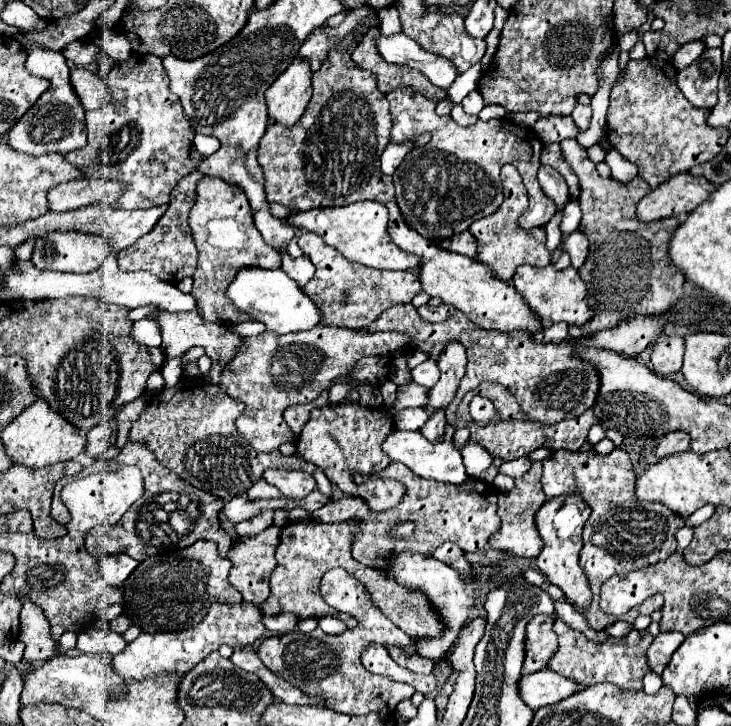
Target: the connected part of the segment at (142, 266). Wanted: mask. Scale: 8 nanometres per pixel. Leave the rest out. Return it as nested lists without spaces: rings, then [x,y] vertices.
[[[192,172],[190,176],[184,176],[170,194],[168,210],[162,214],[158,224],[152,228],[150,234],[142,236],[132,246],[118,252],[118,266],[122,270],[146,270],[158,276],[164,282],[178,284],[182,278],[192,276],[196,270],[196,246],[192,240],[192,232],[188,226],[188,212],[196,198],[196,182],[202,178],[202,174]]]

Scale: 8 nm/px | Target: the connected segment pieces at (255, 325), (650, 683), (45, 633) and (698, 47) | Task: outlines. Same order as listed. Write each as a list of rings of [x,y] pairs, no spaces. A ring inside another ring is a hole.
[[[246,321],[237,325],[233,325],[231,328],[235,333],[242,337],[256,336],[266,331],[264,324],[256,321]]]
[[[650,672],[648,676],[644,676],[644,692],[646,692],[646,694],[654,694],[654,692],[658,692],[660,688],[662,688],[662,680],[660,680],[658,674]]]
[[[20,598],[20,602],[20,640],[26,644],[24,660],[40,666],[56,654],[56,642],[50,638],[50,624],[44,618],[42,608],[26,598]]]
[[[696,40],[696,42],[688,42],[688,44],[684,44],[684,46],[674,54],[674,58],[672,58],[674,68],[676,68],[676,70],[686,68],[686,66],[692,64],[694,58],[698,58],[704,50],[706,50],[706,44],[704,44],[702,40]]]

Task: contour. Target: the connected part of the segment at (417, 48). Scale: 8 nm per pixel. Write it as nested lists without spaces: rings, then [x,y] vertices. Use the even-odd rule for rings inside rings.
[[[406,34],[380,36],[376,40],[376,46],[386,62],[404,64],[422,72],[434,86],[442,90],[448,90],[452,82],[458,78],[458,72],[450,64],[450,60],[426,52],[418,42],[414,42]]]

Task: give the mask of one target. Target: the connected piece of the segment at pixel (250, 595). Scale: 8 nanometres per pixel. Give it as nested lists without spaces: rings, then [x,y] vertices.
[[[270,526],[266,528],[262,534],[258,536],[246,536],[246,538],[240,538],[238,546],[230,550],[230,556],[228,560],[232,562],[232,570],[230,570],[230,584],[242,594],[242,598],[248,602],[248,604],[254,604],[254,606],[262,606],[264,600],[268,598],[270,594],[270,586],[268,586],[268,578],[276,566],[276,560],[274,560],[274,550],[278,546],[278,536],[280,536],[280,530],[282,526]]]

